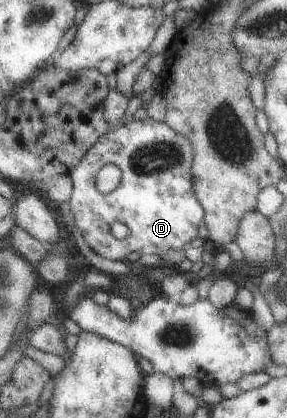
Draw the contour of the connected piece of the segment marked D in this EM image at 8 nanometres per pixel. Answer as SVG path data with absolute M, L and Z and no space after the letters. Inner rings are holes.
M149 116L141 120L130 119L102 135L68 173L73 183L68 203L86 245L98 257L112 261L124 261L132 253L160 256L170 249L184 249L198 236L198 227L204 217L192 185L192 155L188 137L178 135L164 121ZM109 163L120 169L122 177L114 191L103 194L96 189L95 177ZM116 221L130 229L128 239L112 236L110 227Z

